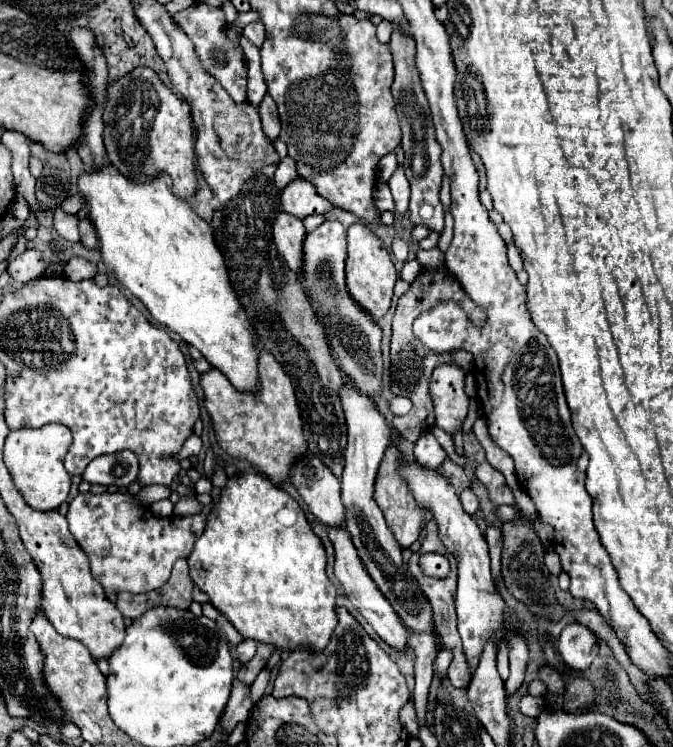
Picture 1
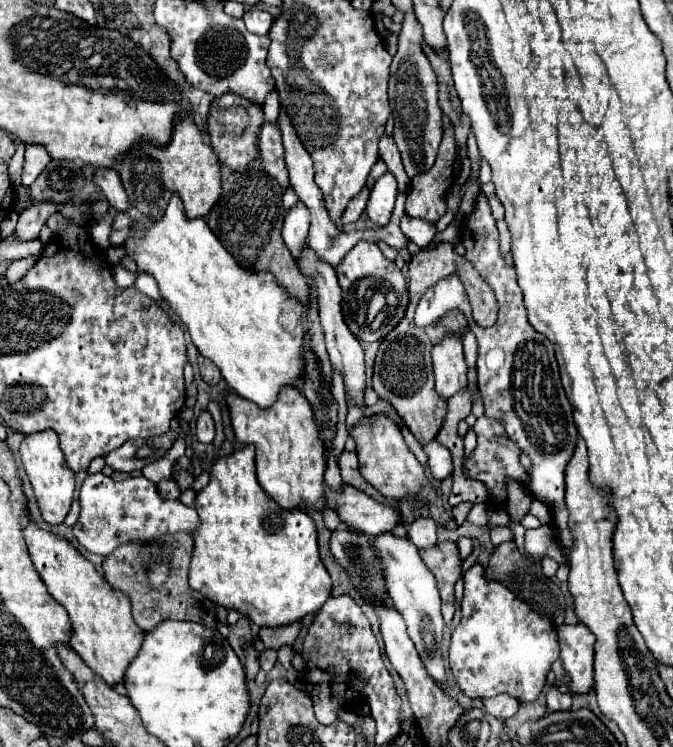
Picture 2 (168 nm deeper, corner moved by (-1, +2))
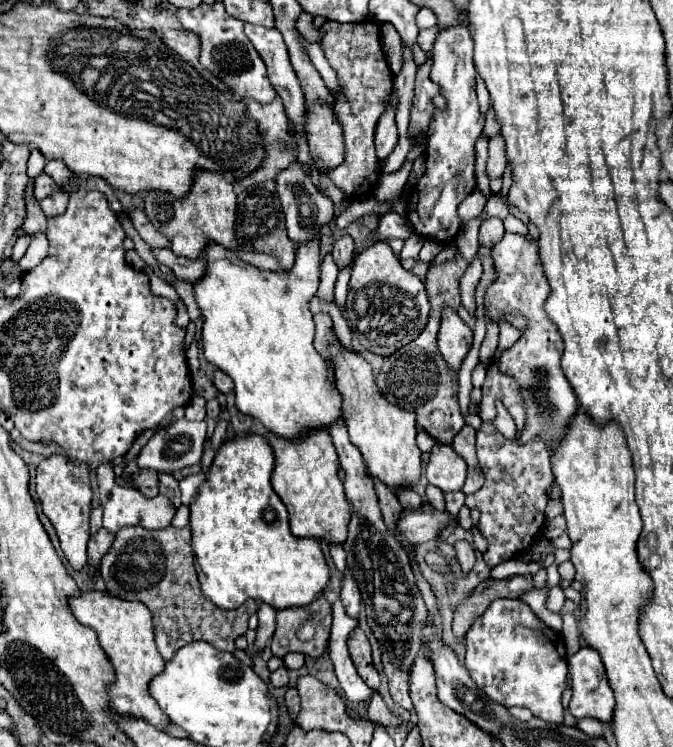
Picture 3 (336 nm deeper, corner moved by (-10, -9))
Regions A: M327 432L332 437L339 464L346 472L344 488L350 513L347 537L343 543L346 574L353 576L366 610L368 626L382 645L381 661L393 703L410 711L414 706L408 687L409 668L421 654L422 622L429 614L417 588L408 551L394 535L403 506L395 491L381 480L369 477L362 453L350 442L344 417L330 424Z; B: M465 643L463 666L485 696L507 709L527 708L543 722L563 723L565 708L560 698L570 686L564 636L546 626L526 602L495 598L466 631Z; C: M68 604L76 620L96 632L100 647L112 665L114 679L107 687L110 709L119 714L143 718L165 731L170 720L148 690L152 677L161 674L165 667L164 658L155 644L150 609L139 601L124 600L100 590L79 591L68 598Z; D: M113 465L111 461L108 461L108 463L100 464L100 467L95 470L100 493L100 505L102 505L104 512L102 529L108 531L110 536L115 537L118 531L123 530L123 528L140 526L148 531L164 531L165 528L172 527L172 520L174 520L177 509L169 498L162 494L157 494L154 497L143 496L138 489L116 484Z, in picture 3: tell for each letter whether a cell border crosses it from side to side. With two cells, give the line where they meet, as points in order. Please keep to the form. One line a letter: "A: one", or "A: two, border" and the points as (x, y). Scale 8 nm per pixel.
A: two, border (372, 478), (370, 480), (375, 491), (383, 522), (393, 534)
B: one
C: one
D: one

